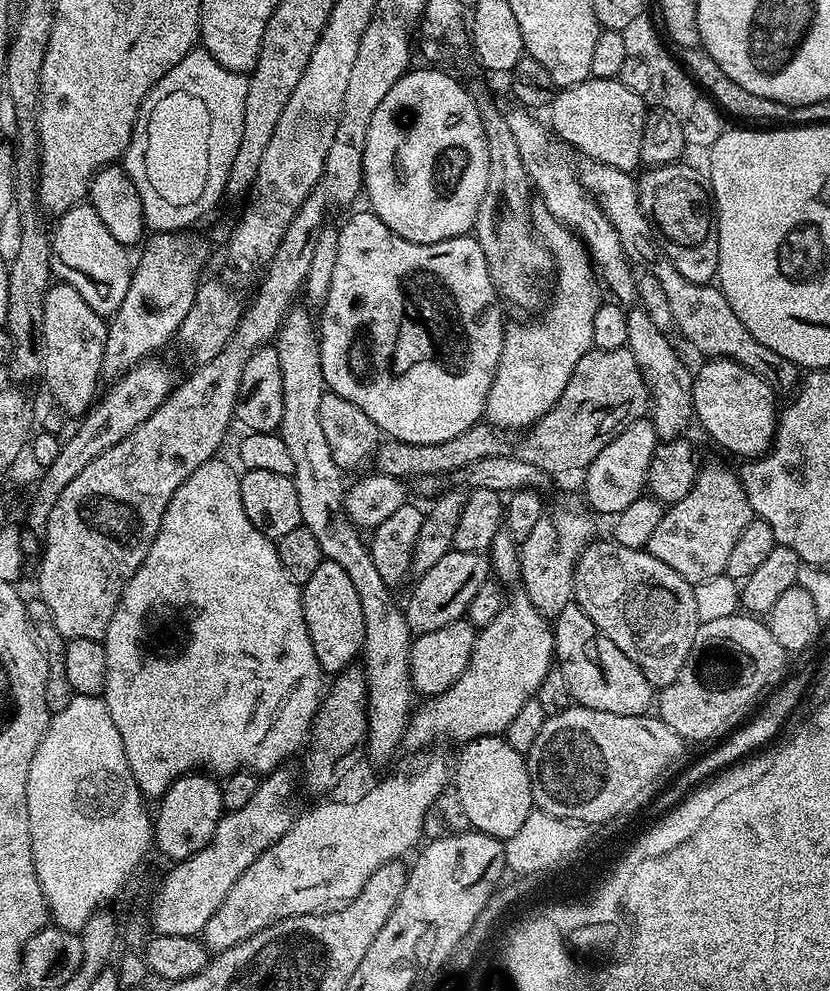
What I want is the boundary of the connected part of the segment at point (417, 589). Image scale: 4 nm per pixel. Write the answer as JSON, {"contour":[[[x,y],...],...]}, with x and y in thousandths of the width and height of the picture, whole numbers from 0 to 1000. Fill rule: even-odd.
{"contour":[[[582,556],[552,557],[536,559],[518,575],[510,577],[500,586],[492,606],[486,606],[487,623],[498,640],[533,636],[533,632],[542,632],[542,628],[560,625],[571,599],[576,599],[576,591],[590,584],[590,565]]]}

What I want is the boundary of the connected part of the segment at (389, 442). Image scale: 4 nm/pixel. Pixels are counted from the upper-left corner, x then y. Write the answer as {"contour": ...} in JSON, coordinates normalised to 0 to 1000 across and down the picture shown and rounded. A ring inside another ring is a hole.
{"contour":[[[587,426],[573,428],[566,434],[552,438],[552,442],[542,442],[542,446],[527,448],[495,448],[483,444],[464,443],[453,453],[451,472],[460,480],[528,480],[533,476],[543,478],[554,471],[565,470],[577,463],[593,459],[604,459],[608,455],[607,444],[594,429]]]}

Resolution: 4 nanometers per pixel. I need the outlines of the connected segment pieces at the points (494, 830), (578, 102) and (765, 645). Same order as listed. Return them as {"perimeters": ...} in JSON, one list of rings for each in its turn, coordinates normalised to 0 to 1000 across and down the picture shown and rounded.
{"perimeters":[[[[606,742],[578,743],[575,747],[563,748],[555,755],[559,756],[555,757],[549,771],[547,767],[547,798],[555,806],[567,835],[572,839],[593,844],[604,850],[619,846],[619,842],[624,842],[624,838],[629,838],[634,825],[643,817],[633,760],[619,757],[619,753],[614,753]]],[[[710,79],[707,81],[702,81],[701,83],[696,83],[686,89],[673,90],[670,98],[665,101],[663,108],[659,110],[658,121],[665,132],[669,133],[670,136],[684,146],[686,150],[693,151],[699,157],[710,157],[720,163],[730,163],[730,168],[745,168],[745,172],[765,175],[767,171],[772,169],[771,152],[773,151],[773,131],[776,130],[776,119],[778,116],[776,101],[777,98],[772,96],[772,94],[765,93],[764,91],[754,91],[754,87],[749,87],[749,83],[746,79],[740,81],[719,81],[717,79]]],[[[886,620],[845,629],[817,682],[794,699],[793,721],[825,749],[861,748],[912,713],[927,691],[941,689],[945,665],[945,654],[937,652],[924,629],[910,621]]]]}

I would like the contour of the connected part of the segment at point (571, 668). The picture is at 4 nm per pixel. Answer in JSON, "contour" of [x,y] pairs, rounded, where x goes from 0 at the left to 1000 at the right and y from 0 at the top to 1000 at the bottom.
{"contour":[[[693,607],[682,610],[667,624],[670,643],[669,669],[687,692],[690,707],[698,713],[725,716],[730,720],[775,723],[788,710],[788,695],[775,683],[773,676],[718,634],[716,628]]]}

